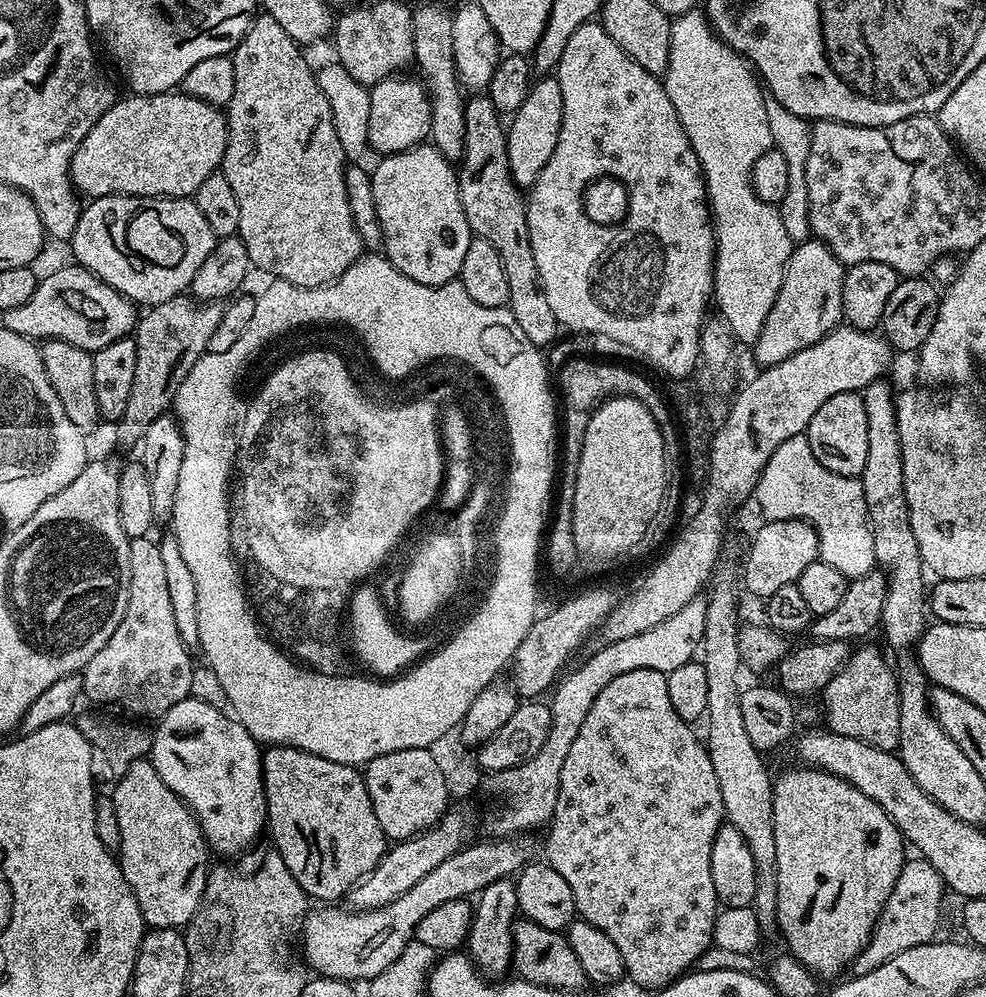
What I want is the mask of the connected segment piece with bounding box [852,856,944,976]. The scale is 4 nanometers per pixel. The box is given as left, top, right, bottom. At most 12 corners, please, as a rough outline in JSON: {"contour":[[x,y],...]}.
{"contour":[[909,857],[856,956],[856,976],[931,943],[944,883]]}

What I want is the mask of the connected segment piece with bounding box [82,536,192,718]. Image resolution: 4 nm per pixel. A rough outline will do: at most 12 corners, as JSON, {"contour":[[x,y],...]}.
{"contour":[[160,545],[128,546],[128,601],[84,696],[165,716],[192,688],[173,607],[148,604]]}

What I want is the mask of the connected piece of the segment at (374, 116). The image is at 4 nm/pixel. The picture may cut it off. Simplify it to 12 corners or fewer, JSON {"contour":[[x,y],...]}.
{"contour":[[408,74],[371,85],[368,147],[393,156],[430,137],[428,91]]}

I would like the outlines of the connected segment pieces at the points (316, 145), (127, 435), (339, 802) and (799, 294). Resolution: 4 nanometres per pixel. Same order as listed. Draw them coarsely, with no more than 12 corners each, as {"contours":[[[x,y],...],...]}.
{"contours":[[[274,18],[231,53],[222,171],[269,277],[362,255],[326,94]],[[181,294],[136,321],[134,386],[115,421],[139,445],[208,351],[224,308]],[[263,753],[274,851],[313,901],[369,876],[386,837],[361,769]],[[821,240],[793,247],[754,351],[760,366],[844,320],[845,265]]]}

